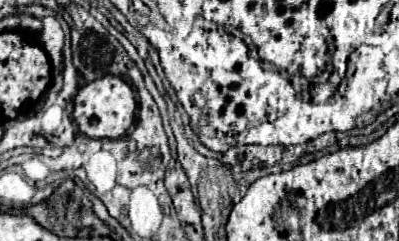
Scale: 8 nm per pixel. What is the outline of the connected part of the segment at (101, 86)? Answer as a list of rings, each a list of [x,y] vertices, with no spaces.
[[[102,76],[82,86],[74,98],[74,122],[78,130],[90,138],[120,138],[134,124],[136,98],[134,90],[118,76]]]

